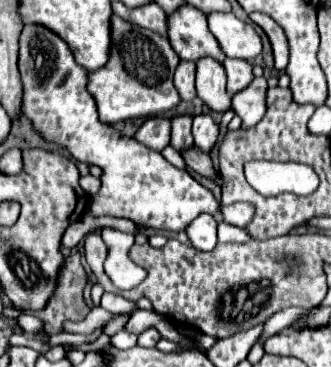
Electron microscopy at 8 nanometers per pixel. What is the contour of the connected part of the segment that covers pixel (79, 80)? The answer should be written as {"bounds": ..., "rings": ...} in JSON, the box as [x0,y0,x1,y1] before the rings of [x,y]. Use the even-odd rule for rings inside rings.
{"bounds":[18,24,222,232],"rings":[[[26,24],[19,37],[18,69],[23,85],[22,111],[32,120],[36,132],[46,142],[66,148],[72,158],[102,168],[100,190],[90,196],[86,214],[130,218],[146,228],[172,232],[184,230],[202,212],[222,222],[210,190],[200,186],[186,170],[168,164],[160,152],[144,148],[136,138],[124,136],[98,118],[96,100],[86,88],[88,70],[76,64],[68,44],[56,32],[40,24]],[[36,60],[42,60],[38,74]]]}

